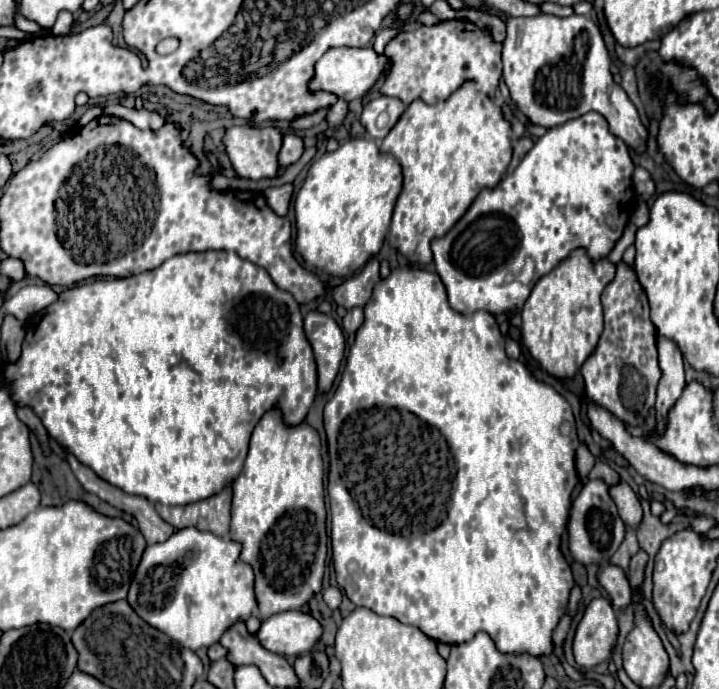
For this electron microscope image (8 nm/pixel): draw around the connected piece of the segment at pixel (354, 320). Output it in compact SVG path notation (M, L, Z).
M353 307L353 309L347 309L347 313L341 319L341 325L343 325L343 329L347 333L355 333L359 329L361 321L363 321L363 309L361 307Z

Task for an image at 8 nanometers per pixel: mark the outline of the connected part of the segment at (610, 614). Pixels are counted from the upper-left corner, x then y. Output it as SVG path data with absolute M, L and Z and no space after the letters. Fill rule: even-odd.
M603 597L593 599L577 625L573 639L573 655L577 665L595 667L603 663L617 639L617 619L611 603Z

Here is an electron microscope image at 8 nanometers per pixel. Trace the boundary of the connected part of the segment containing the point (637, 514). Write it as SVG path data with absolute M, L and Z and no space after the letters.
M617 481L615 485L609 485L609 495L611 499L615 501L617 509L619 509L619 515L621 519L631 525L633 529L637 529L641 525L641 517L643 517L643 511L641 511L641 505L639 505L639 499L637 495L633 493L633 489L625 483L625 481Z

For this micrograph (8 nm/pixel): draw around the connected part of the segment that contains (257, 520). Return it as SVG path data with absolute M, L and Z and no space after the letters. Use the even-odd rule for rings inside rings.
M279 407L269 409L253 429L249 453L241 475L232 484L231 539L243 545L241 561L255 569L257 577L257 615L267 619L275 613L299 609L321 591L327 559L327 529L323 501L323 461L321 439L309 423L287 425Z

